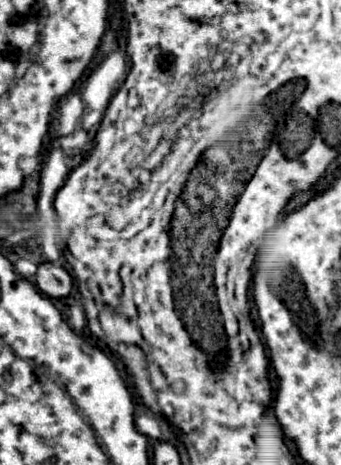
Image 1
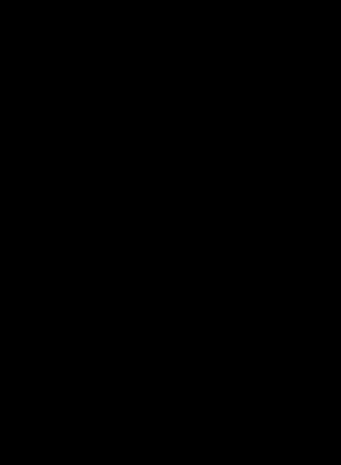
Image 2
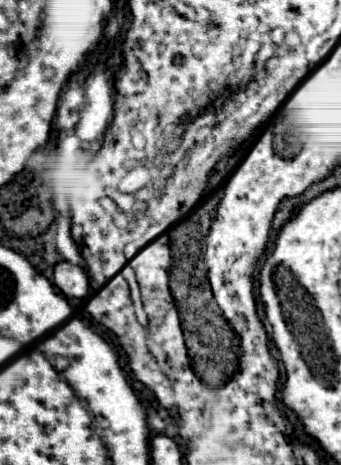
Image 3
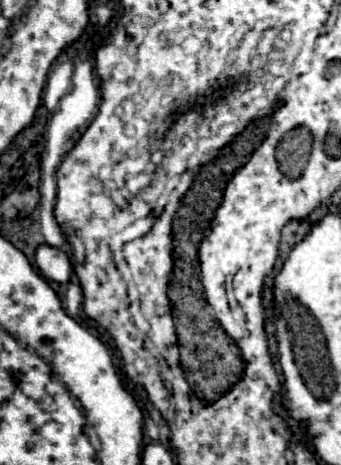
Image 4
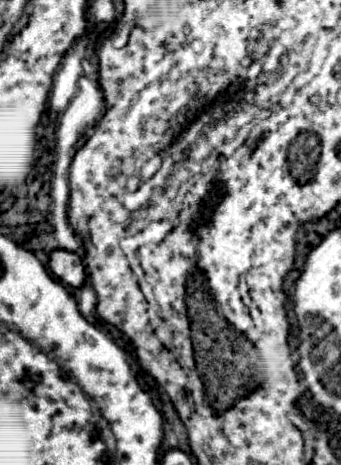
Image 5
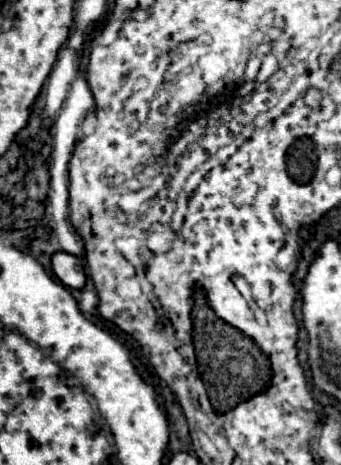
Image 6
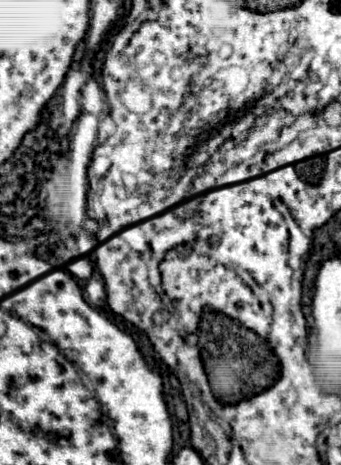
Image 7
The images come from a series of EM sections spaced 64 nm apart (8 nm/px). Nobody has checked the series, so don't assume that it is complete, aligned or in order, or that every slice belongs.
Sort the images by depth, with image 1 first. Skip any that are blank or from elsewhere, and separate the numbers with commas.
1, 3, 4, 5, 6, 7

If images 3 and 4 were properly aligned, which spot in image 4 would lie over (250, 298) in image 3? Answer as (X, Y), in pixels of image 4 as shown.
(249, 311)

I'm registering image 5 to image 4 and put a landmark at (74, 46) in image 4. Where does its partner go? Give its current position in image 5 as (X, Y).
(82, 49)

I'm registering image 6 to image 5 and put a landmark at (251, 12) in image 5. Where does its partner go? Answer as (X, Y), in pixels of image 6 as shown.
(244, 10)

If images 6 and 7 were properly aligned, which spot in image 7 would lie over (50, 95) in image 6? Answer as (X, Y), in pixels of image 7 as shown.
(68, 100)

